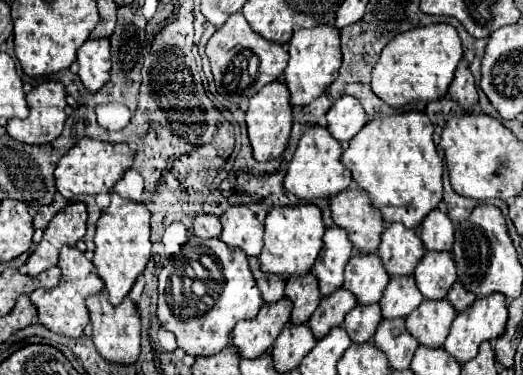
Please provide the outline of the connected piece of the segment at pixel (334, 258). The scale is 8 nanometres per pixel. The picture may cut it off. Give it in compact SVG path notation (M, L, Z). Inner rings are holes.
M328 227L324 233L324 247L312 267L312 271L318 277L320 293L326 297L332 291L336 291L344 281L344 267L348 259L352 257L354 247L348 239L348 231L342 231L342 227Z

